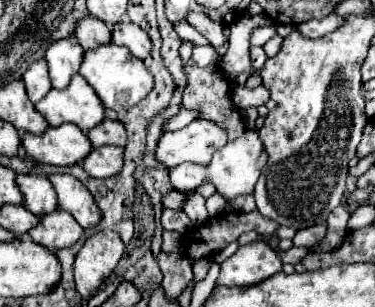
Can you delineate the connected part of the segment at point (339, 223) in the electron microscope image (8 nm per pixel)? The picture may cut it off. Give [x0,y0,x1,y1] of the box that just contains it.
[316,206,350,252]

